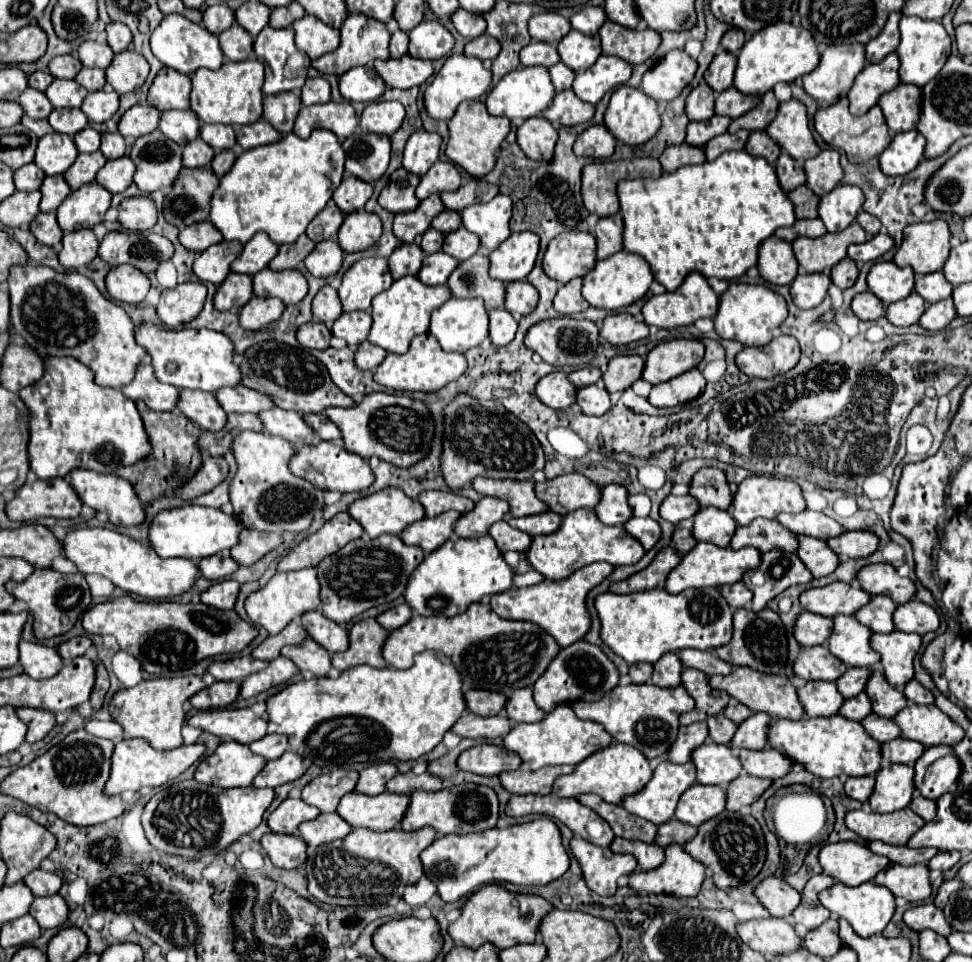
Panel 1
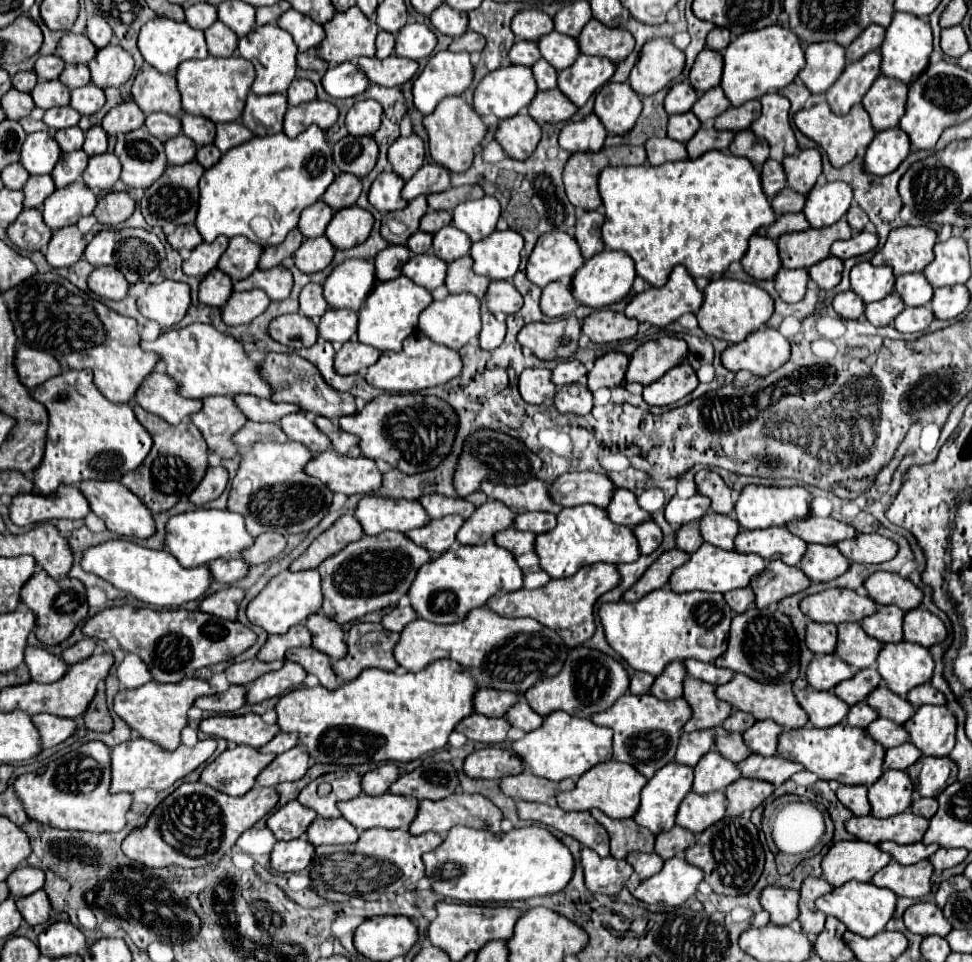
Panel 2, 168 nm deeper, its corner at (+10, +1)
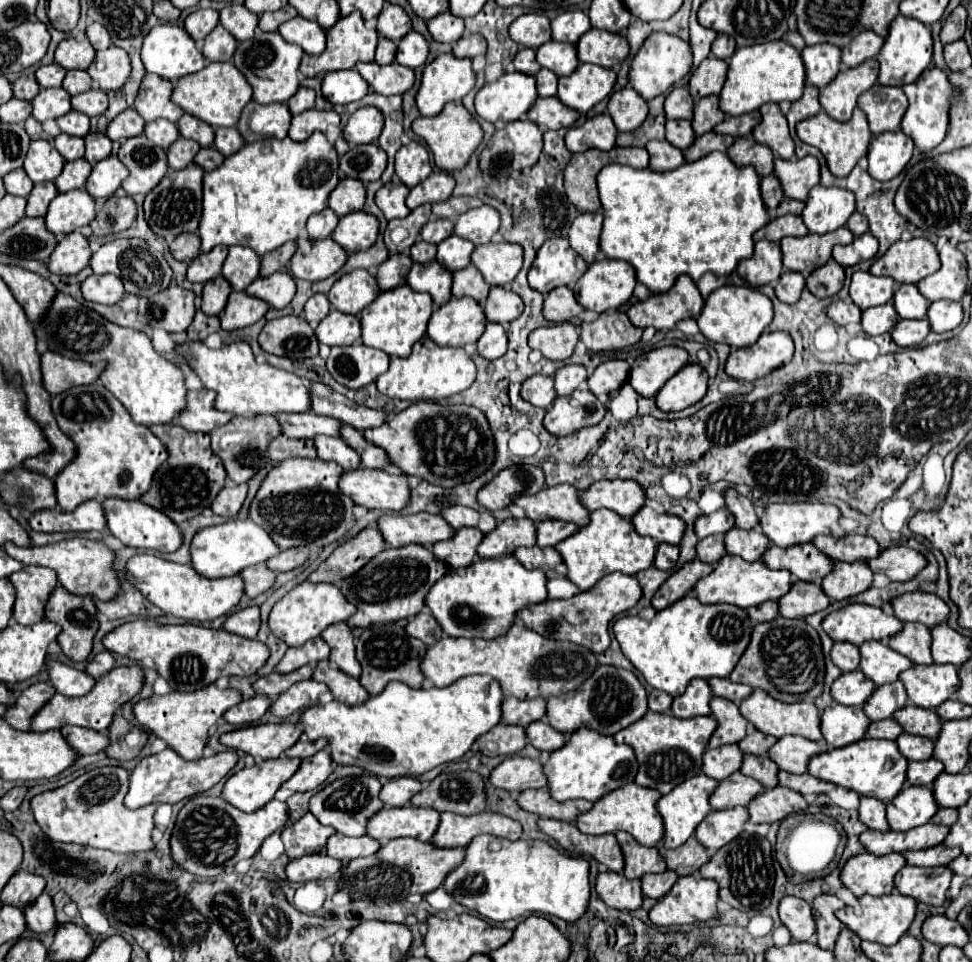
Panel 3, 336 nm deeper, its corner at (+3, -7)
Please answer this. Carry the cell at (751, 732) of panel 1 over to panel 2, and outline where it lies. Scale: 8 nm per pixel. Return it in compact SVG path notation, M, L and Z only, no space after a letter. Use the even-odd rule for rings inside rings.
M764 719L764 721L756 721L750 729L746 729L742 733L742 739L752 753L776 755L776 741L782 731L784 729L778 727L778 723Z

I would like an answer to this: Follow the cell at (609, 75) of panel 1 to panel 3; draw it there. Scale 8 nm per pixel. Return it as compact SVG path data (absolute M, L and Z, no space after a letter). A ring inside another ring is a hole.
M581 63L571 75L559 77L557 97L563 105L587 113L613 91L615 79L617 75L613 69Z

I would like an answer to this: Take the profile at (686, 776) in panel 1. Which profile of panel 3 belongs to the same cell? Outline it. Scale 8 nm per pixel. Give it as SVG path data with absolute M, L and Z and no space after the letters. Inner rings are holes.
M701 773L693 779L687 779L679 787L675 787L669 795L663 795L661 803L657 803L657 809L661 811L661 817L665 819L665 845L667 847L679 847L689 837L695 835L697 825L713 811L711 805L709 805L709 797L717 789L717 785L719 785L719 781Z

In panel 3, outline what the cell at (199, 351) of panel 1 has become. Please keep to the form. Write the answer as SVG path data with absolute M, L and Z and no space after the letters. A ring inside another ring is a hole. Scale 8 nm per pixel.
M187 341L179 347L179 351L185 355L193 353L191 369L201 377L207 389L217 391L219 411L233 411L235 415L241 415L241 417L311 411L311 391L305 379L273 365L273 359L278 356L271 355L267 363L263 357L253 357L251 347L243 341L225 345L221 349L209 349L201 341Z

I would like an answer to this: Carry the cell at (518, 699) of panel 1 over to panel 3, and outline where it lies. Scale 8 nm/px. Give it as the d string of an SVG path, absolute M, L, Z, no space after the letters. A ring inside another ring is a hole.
M537 721L537 723L531 723L527 729L527 737L529 741L533 743L533 747L537 747L539 751L547 751L547 753L553 753L557 749L561 749L565 743L567 743L567 737L559 731L555 731L547 721Z

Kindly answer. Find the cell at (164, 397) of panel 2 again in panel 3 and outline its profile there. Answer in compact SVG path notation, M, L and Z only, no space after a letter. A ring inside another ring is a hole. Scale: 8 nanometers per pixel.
M203 389L203 391L189 391L189 411L177 419L177 423L189 431L201 431L211 433L213 429L229 423L233 419L233 413L223 413L215 409L215 391Z

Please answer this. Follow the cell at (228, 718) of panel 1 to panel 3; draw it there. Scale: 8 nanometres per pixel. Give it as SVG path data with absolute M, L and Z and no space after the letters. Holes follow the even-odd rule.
M291 723L249 725L221 735L221 743L229 749L245 751L257 757L257 761L267 761L277 759L283 755L283 751L293 747L299 741L301 733L303 729Z

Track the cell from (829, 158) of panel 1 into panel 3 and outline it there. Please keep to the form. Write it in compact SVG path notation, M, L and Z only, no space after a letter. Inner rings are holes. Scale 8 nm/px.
M803 157L797 161L775 159L773 175L781 181L785 197L805 201L809 191L819 185L819 161L815 157Z

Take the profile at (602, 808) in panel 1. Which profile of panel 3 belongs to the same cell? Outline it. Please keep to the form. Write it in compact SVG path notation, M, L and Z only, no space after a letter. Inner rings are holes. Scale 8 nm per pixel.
M619 831L617 841L623 849L625 855L625 871L623 875L627 879L641 879L647 873L663 873L667 871L665 861L661 859L659 851L653 851L653 847L645 847L641 843L637 843L629 833Z

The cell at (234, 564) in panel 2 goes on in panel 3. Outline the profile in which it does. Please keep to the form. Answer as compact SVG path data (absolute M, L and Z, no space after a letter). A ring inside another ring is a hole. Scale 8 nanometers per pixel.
M261 563L257 567L247 567L241 573L241 577L245 579L245 595L253 599L253 597L269 591L273 587L273 583L275 583L275 575L277 573L271 571L265 563Z

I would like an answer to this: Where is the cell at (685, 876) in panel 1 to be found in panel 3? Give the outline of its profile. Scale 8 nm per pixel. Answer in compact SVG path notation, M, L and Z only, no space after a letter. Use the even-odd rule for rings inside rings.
M679 877L677 887L657 901L651 909L649 919L657 927L671 925L691 925L695 921L719 919L717 911L719 885L711 879Z

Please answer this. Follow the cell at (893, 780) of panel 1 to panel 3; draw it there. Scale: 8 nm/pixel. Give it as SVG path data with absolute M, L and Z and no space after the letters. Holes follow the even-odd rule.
M907 785L901 789L897 799L887 805L887 821L893 831L909 831L931 821L939 811L931 787Z

